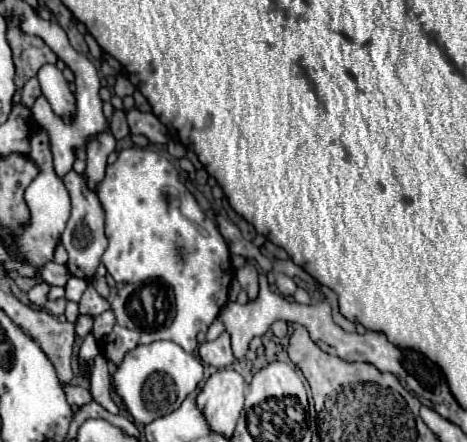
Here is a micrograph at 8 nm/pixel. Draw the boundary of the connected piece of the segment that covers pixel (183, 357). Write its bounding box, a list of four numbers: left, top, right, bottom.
[112,341,202,425]

